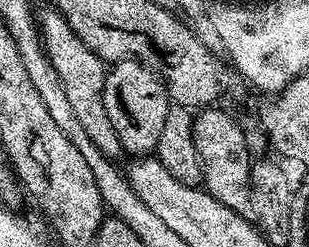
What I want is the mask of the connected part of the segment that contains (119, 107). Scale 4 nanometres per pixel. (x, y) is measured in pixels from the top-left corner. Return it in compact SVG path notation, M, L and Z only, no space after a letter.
M139 60L117 61L106 73L103 100L105 113L119 136L123 153L131 152L131 157L142 158L157 149L164 118L168 118L172 105L162 79L151 68L145 68Z

